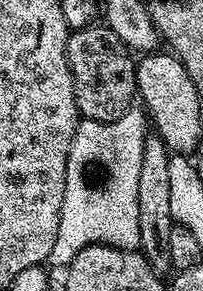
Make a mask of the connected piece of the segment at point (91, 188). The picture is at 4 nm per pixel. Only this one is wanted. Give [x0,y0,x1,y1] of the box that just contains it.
[48,119,141,267]

